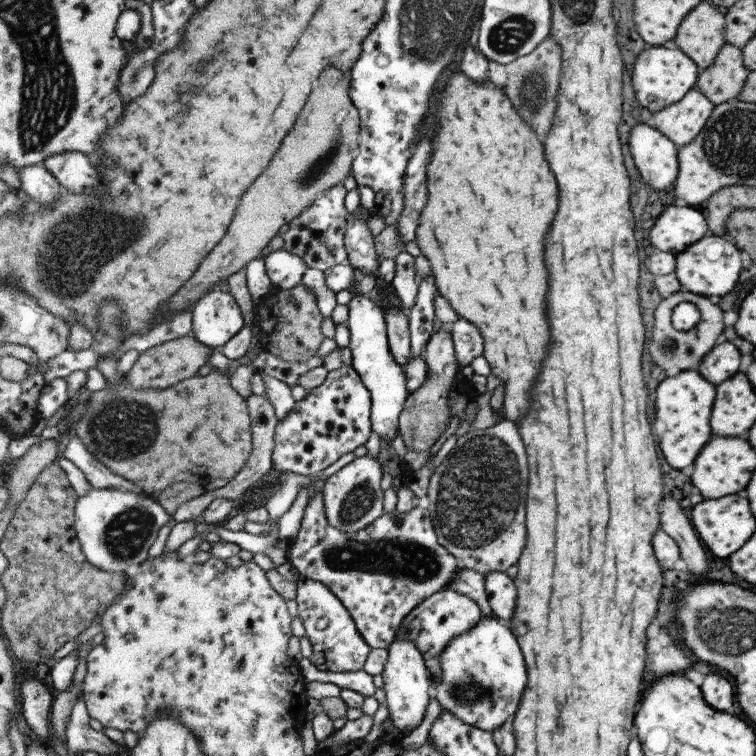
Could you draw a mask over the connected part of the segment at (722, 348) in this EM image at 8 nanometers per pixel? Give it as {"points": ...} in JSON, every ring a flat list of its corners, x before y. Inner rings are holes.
{"points":[[721,339,706,356,703,356,695,370,709,384,717,386,738,372,741,356,729,340]]}

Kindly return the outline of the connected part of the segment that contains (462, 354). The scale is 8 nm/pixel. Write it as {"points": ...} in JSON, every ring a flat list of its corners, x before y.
{"points":[[460,318,450,331,460,366,470,366,475,358,484,354,485,340,475,324]]}

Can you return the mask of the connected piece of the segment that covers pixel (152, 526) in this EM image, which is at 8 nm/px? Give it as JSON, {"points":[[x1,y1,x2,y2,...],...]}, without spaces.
{"points":[[92,487,85,496,78,496,75,504,76,532,85,557,97,568,117,575,123,575,131,566,141,566,149,558,151,546,171,517,149,495,123,492,117,488]]}

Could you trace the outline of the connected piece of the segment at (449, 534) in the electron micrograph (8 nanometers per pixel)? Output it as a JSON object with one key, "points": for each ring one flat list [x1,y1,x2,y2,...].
{"points":[[505,420,490,428,462,430,454,448,436,468,430,483,427,510,439,543,457,558,462,568,471,568,485,576,491,572,507,572,511,566,518,564,527,544,527,488,529,460,515,422]]}

